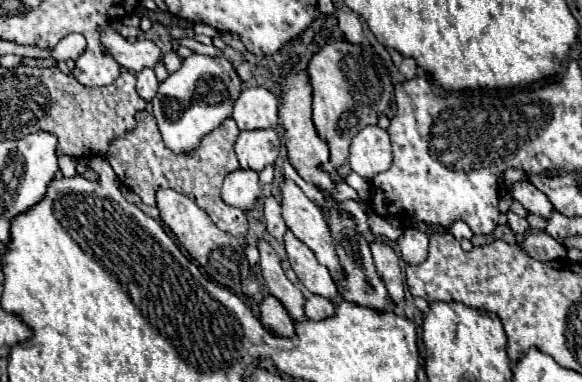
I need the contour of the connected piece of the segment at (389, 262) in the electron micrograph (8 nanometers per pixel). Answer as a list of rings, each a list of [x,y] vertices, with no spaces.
[[[384,241],[370,243],[370,249],[372,249],[376,269],[382,275],[386,289],[388,289],[392,301],[396,303],[396,311],[398,311],[404,307],[404,277],[400,271],[400,257],[392,249],[392,245],[388,245]]]

